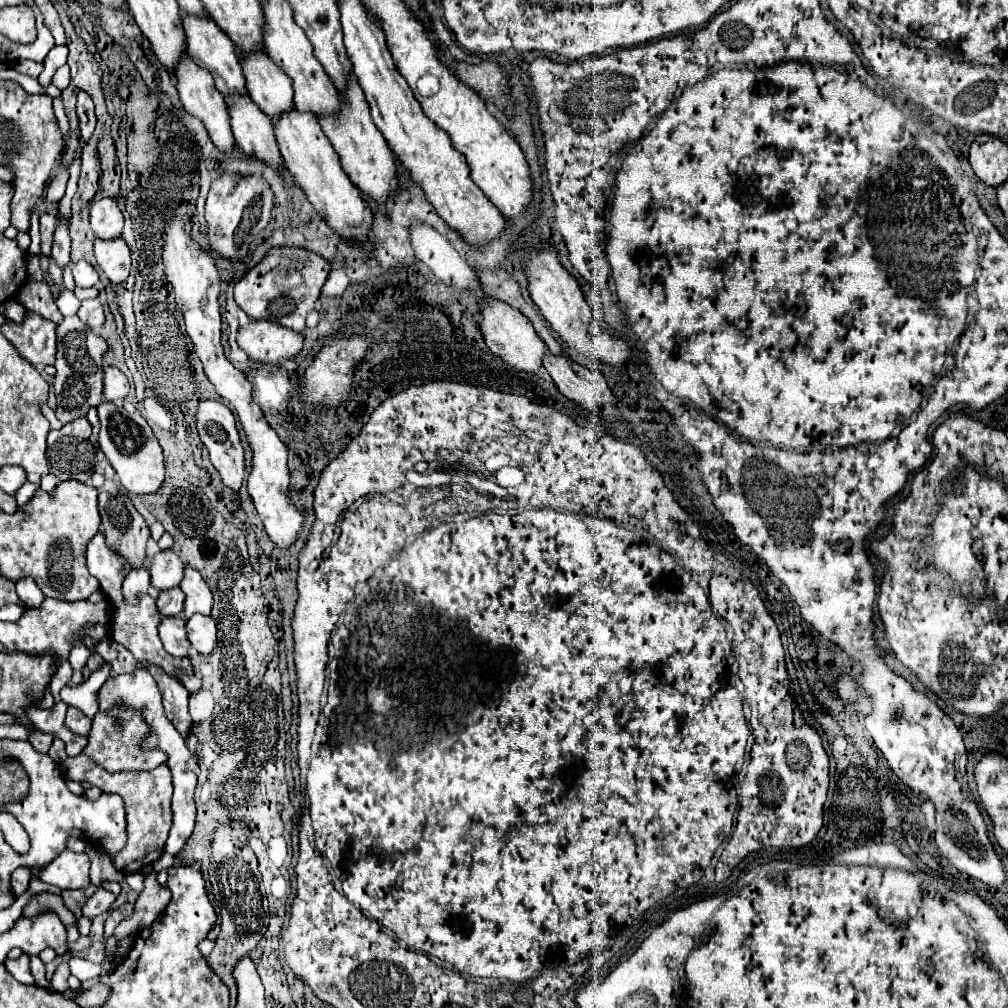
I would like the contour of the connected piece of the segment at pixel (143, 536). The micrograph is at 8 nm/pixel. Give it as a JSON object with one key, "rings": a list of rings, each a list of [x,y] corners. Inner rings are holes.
{"rings":[[[100,493],[98,495],[98,511],[102,517],[102,531],[106,537],[106,545],[126,559],[128,571],[140,569],[146,561],[146,543],[150,539],[150,529],[144,521],[144,517],[136,511],[128,495],[122,493]]]}

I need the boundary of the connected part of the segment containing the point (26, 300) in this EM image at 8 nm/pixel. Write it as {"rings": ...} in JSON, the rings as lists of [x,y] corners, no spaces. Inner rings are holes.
{"rings":[[[26,281],[22,287],[24,289],[20,289],[16,299],[26,311],[36,311],[36,315],[54,323],[62,321],[62,313],[58,311],[46,281]]]}

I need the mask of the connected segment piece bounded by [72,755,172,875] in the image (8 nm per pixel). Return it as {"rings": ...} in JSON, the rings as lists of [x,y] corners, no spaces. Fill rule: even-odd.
{"rings":[[[78,755],[72,761],[78,761],[78,767],[76,767],[76,779],[78,781],[88,781],[106,793],[120,793],[124,797],[126,821],[128,821],[128,843],[116,855],[114,867],[118,871],[122,871],[124,875],[128,875],[128,873],[140,873],[144,867],[158,861],[160,855],[164,853],[166,837],[168,837],[168,831],[172,825],[172,809],[170,809],[172,775],[170,775],[168,765],[164,763],[152,771],[108,773],[106,769],[102,769],[94,761],[90,761],[86,755]]]}

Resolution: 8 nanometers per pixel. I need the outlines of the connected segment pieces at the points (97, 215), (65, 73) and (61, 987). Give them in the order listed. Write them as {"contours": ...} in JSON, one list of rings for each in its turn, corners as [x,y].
{"contours":[[[[100,199],[90,209],[92,231],[100,239],[116,239],[124,227],[124,215],[114,199]]],[[[62,65],[56,69],[56,73],[52,77],[52,85],[56,85],[58,89],[66,89],[68,83],[70,83],[70,69],[68,69],[68,65]]],[[[61,962],[57,966],[50,981],[52,987],[54,987],[54,990],[57,992],[63,992],[67,990],[69,988],[67,983],[69,976],[70,976],[70,970],[69,970],[68,963]]]]}

